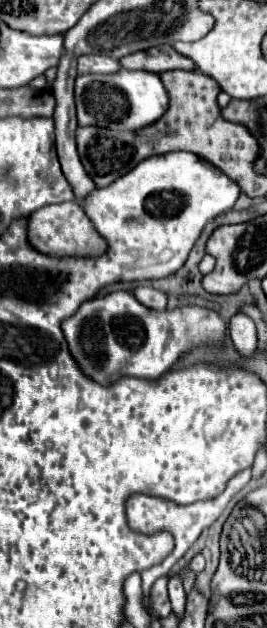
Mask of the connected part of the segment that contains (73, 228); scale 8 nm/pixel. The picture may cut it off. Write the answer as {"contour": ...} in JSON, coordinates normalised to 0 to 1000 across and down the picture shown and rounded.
{"contour":[[[232,322],[120,338],[105,347],[105,379],[112,392],[172,408],[382,408],[397,401],[397,382],[367,373],[292,322]]]}

